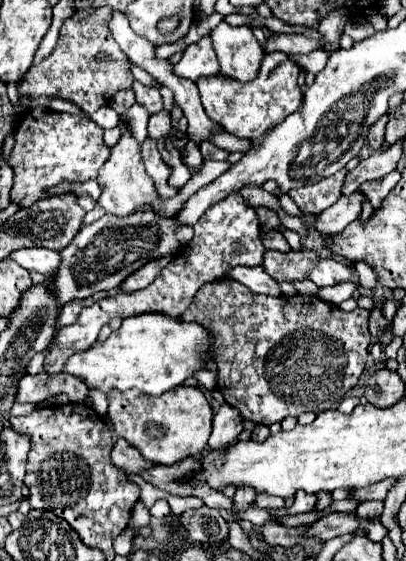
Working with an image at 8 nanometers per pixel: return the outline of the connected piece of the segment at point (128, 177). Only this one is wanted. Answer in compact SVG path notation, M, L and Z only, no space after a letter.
M124 117L120 119L120 125L118 125L118 127L122 129L122 137L120 137L120 141L110 149L110 157L108 157L108 161L102 165L102 169L98 171L98 177L96 177L98 185L102 187L102 195L100 195L98 203L106 209L106 213L112 213L112 215L130 215L136 207L150 203L158 213L162 213L162 215L166 215L166 217L174 217L176 211L180 211L180 207L186 203L186 199L190 199L200 187L208 185L208 183L214 181L218 175L226 173L226 171L232 167L228 161L224 161L224 163L222 163L222 161L204 161L202 171L196 173L196 175L192 175L190 181L182 187L182 191L180 191L176 197L172 197L172 199L162 199L162 197L156 193L156 187L154 187L152 177L150 177L150 175L146 173L146 169L144 169L144 163L142 163L142 157L140 157L140 143L132 137L132 133L130 133L128 123L126 123Z

